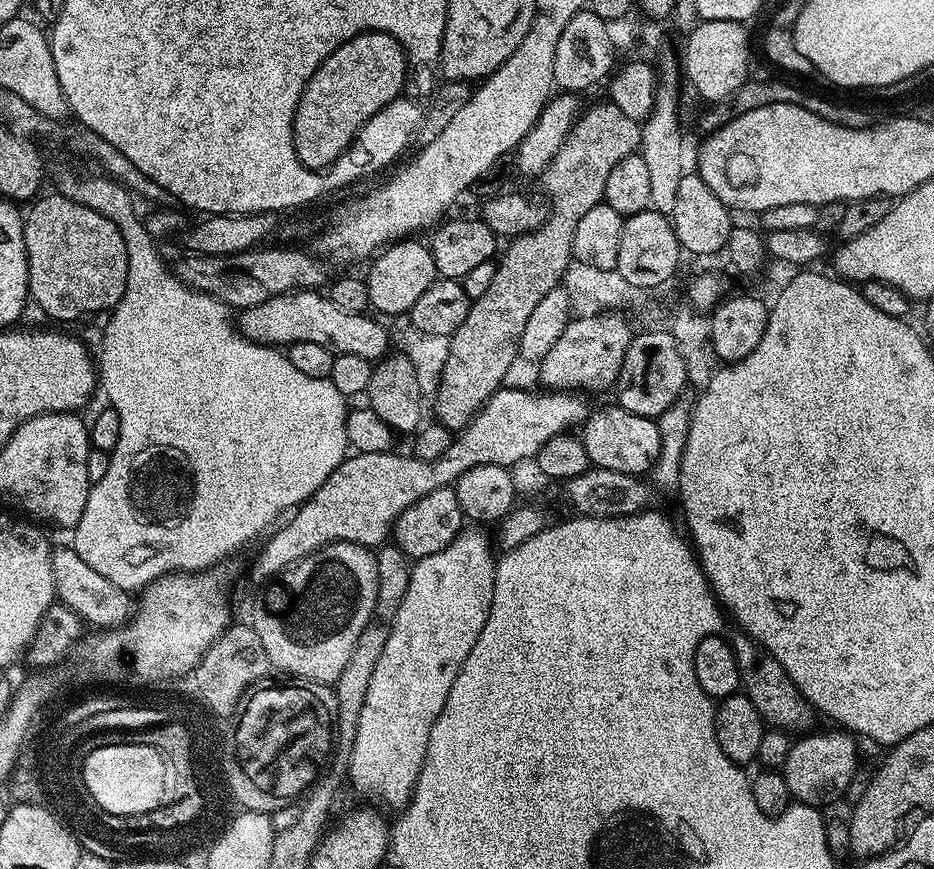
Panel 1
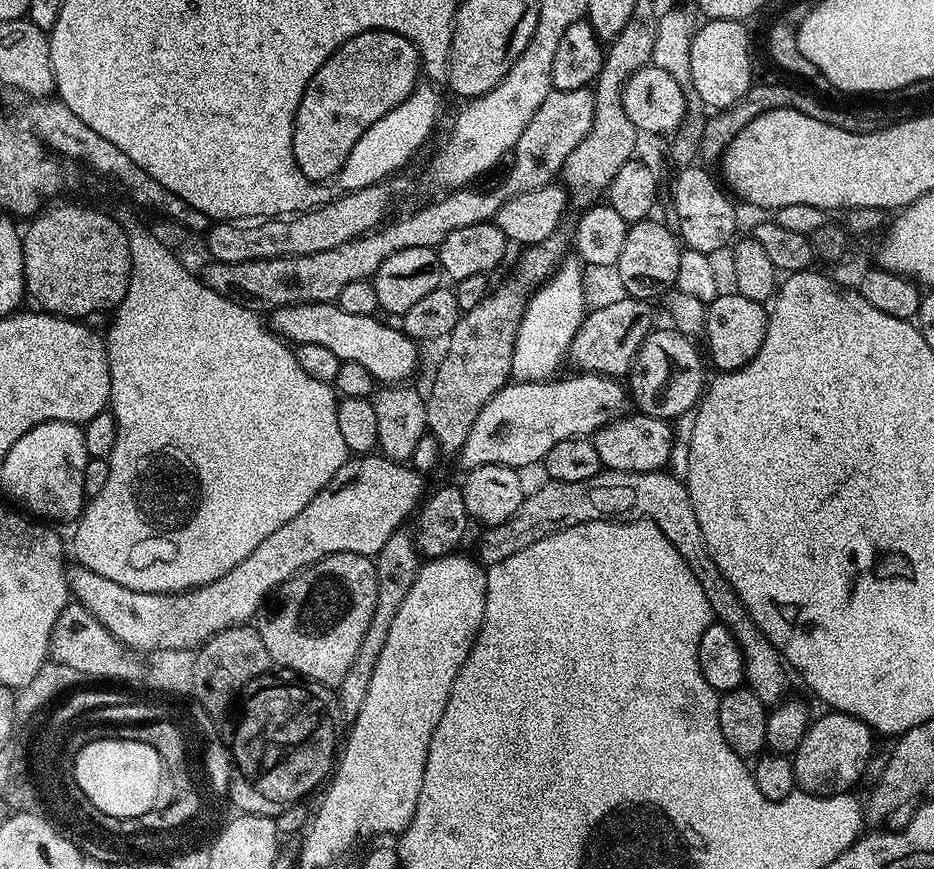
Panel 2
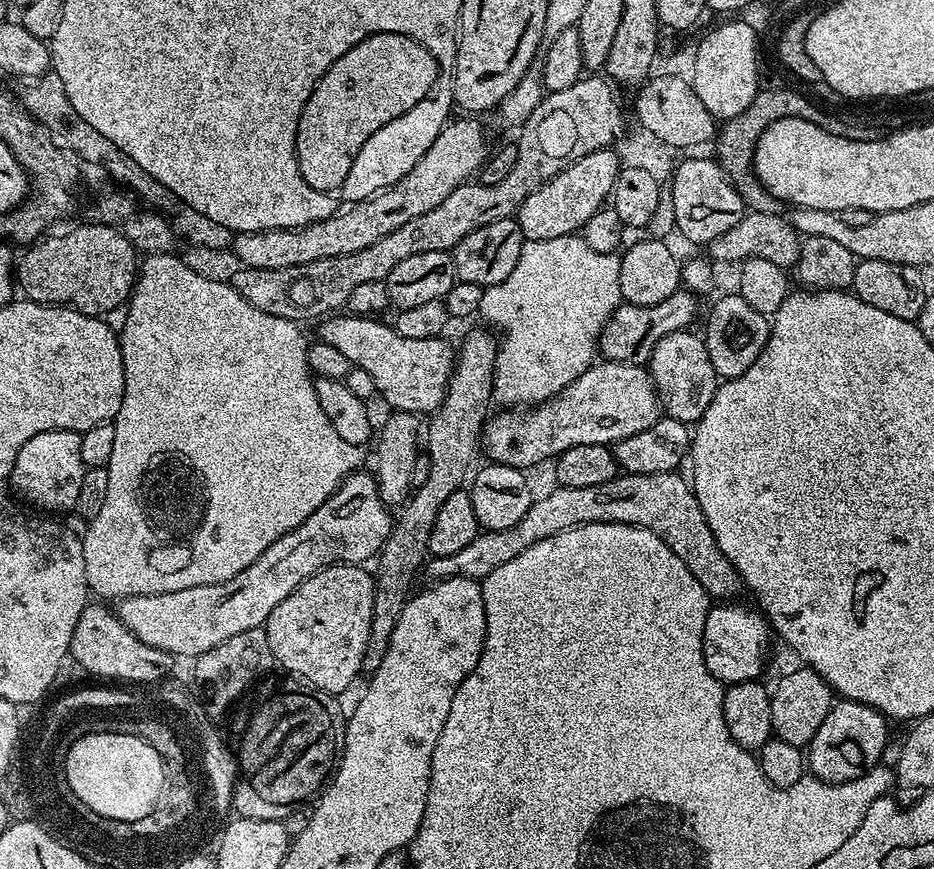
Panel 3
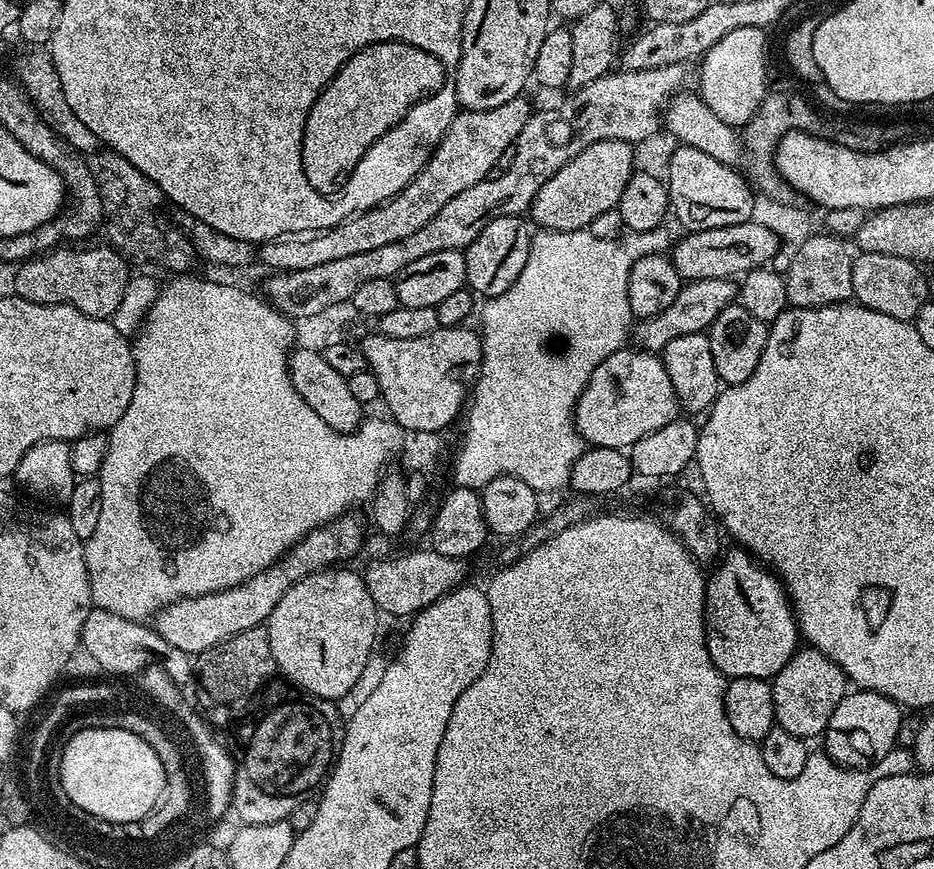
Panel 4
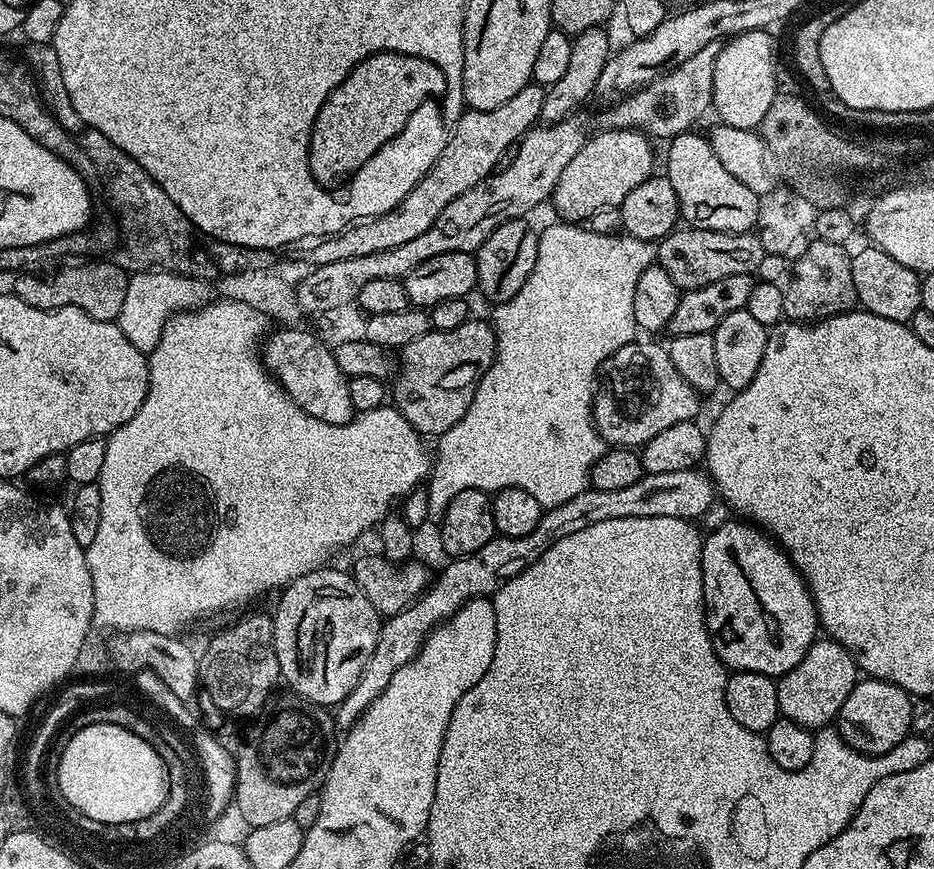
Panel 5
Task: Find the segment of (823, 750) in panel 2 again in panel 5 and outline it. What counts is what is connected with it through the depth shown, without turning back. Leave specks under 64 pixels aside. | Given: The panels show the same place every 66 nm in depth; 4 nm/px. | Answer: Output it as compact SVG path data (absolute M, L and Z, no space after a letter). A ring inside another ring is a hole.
M860 678L857 680L840 712L834 719L835 731L851 748L867 756L886 754L911 733L911 706L913 697L906 690L885 680Z

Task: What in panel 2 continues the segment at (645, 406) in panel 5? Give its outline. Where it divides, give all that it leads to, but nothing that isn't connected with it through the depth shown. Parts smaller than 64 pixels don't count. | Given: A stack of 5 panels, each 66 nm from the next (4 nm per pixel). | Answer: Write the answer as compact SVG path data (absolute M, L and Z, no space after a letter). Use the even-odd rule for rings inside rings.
M596 372L572 375L576 376L568 376L565 380L553 378L543 382L509 382L500 388L498 394L494 394L494 398L490 398L490 402L482 406L478 418L474 418L474 427L458 453L461 469L497 464L525 470L524 468L530 467L531 464L539 465L544 456L550 454L550 449L558 446L558 442L591 437L600 428L604 428L613 420L621 419L629 411L630 392L619 379L599 376Z

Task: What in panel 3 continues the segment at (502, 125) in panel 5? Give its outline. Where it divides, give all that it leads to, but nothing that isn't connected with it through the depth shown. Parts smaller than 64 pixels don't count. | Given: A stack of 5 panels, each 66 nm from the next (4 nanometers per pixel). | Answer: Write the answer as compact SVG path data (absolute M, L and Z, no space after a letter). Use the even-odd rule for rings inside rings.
M464 118L468 120L449 119L443 130L434 138L434 146L414 162L414 167L408 173L402 174L395 182L387 185L380 192L373 194L365 200L349 203L341 207L330 218L322 218L313 224L307 224L301 228L275 228L274 230L262 230L261 232L242 232L231 241L230 251L245 268L257 268L258 270L282 270L286 266L306 266L306 262L318 262L322 258L338 258L342 254L355 254L357 250L364 250L366 246L372 246L378 242L378 238L386 238L398 230L398 226L419 218L421 214L427 214L439 206L444 199L450 198L450 194L460 184L467 184L472 176L484 164L488 156L488 140L480 129L479 119Z

